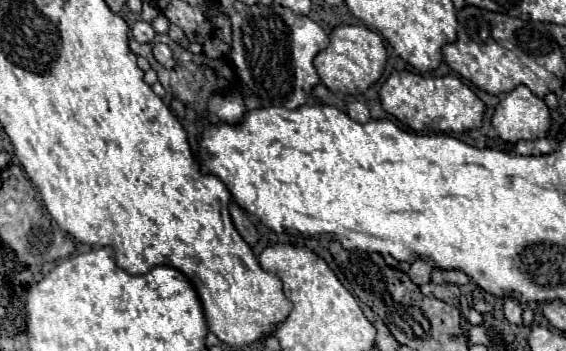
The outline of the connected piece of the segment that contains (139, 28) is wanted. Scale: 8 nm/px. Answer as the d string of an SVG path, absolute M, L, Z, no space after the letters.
M136 21L134 27L132 27L132 35L134 35L134 39L140 41L140 43L152 43L156 33L154 33L154 29L152 29L150 23L146 23L146 21Z

